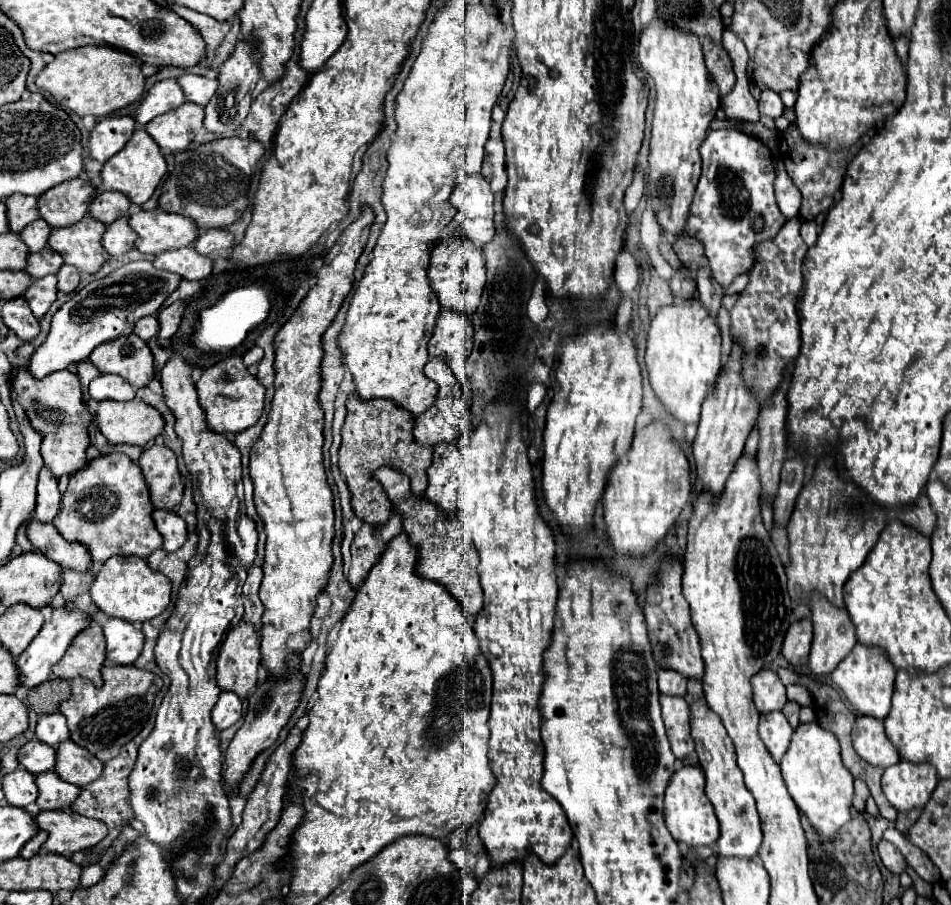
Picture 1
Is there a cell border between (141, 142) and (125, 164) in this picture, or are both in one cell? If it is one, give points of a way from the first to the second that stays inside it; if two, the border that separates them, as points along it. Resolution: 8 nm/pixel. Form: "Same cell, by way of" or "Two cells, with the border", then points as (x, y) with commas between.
Same cell, by way of (131, 172)

